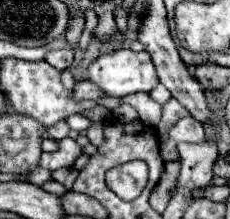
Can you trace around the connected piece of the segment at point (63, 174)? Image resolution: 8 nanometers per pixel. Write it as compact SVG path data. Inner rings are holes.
M64 168L64 170L56 170L56 172L52 174L52 178L54 178L56 182L64 184L68 190L72 188L76 176L78 176L78 170L76 170L76 168Z

